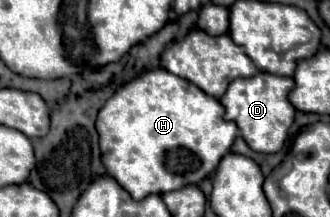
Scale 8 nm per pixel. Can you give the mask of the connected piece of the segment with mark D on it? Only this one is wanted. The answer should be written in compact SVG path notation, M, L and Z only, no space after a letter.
M258 72L256 76L234 80L228 86L226 94L220 98L222 106L226 108L226 114L224 114L226 120L236 122L242 138L252 150L272 154L284 146L288 128L294 122L294 112L296 112L294 106L288 102L288 92L292 88L294 88L294 80L288 76Z

